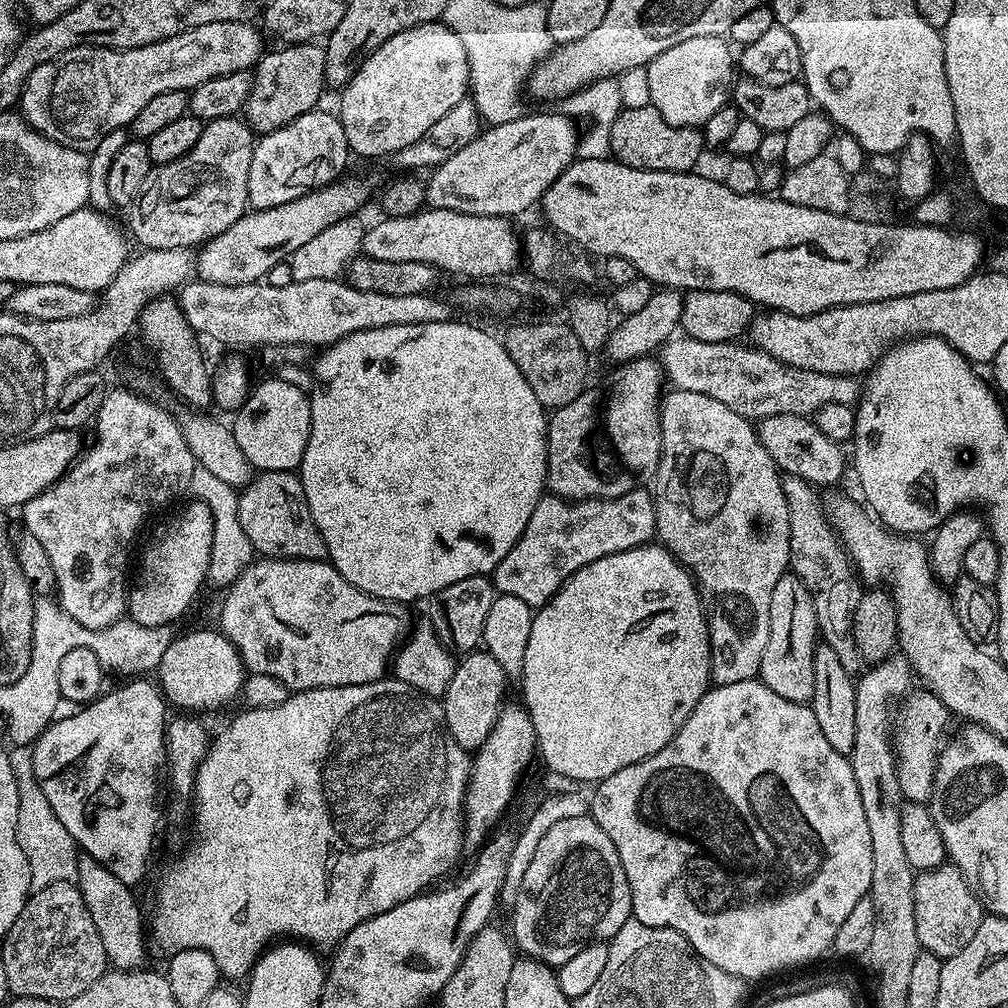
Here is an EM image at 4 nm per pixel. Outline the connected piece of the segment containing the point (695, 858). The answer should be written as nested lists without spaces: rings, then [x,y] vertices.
[[[758,678],[709,687],[698,702],[698,706],[694,706],[690,718],[686,718],[686,722],[678,730],[678,734],[674,734],[674,738],[669,744],[662,746],[662,750],[658,750],[658,754],[654,754],[642,762],[634,762],[634,766],[626,766],[626,770],[618,770],[618,774],[610,774],[610,778],[599,781],[595,788],[596,793],[591,793],[590,796],[590,815],[593,820],[598,822],[598,826],[602,826],[602,830],[606,830],[610,842],[614,842],[614,850],[618,850],[618,858],[622,862],[622,870],[626,870],[626,882],[630,886],[632,916],[638,922],[642,922],[642,926],[658,926],[659,928],[678,930],[678,934],[685,936],[694,951],[702,958],[706,958],[706,962],[714,962],[714,966],[718,966],[718,970],[726,970],[726,974],[734,974],[739,980],[751,982],[751,980],[760,980],[763,976],[772,976],[775,972],[784,974],[788,972],[787,968],[796,970],[800,968],[799,964],[808,964],[811,960],[818,959],[827,948],[829,951],[835,945],[838,926],[842,926],[842,922],[846,922],[850,910],[854,910],[854,906],[858,906],[858,902],[869,895],[872,887],[870,830],[866,827],[866,810],[862,810],[862,797],[858,794],[858,782],[854,782],[851,759],[838,754],[838,750],[834,750],[834,746],[830,746],[830,742],[826,742],[822,729],[818,727],[818,718],[814,718],[812,707],[808,704],[790,702],[790,698],[781,698],[779,694],[774,694],[774,690],[770,690],[770,686],[766,686]]]

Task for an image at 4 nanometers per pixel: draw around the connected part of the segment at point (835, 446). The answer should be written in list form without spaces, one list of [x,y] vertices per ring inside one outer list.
[[[774,414],[759,421],[755,430],[762,446],[766,446],[766,454],[774,458],[781,473],[802,478],[813,486],[836,484],[843,478],[845,449],[843,452],[837,441],[826,438],[826,434],[818,430],[815,419],[798,414]]]

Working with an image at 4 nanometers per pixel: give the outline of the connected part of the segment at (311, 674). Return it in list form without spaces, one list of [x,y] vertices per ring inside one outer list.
[[[256,558],[245,569],[230,587],[224,596],[224,605],[220,608],[219,631],[238,650],[245,669],[249,673],[270,674],[270,678],[278,678],[292,692],[305,692],[311,688],[329,688],[330,686],[358,686],[369,684],[375,680],[385,679],[389,675],[390,665],[400,647],[404,643],[414,624],[414,616],[408,613],[409,605],[399,600],[387,600],[366,594],[358,590],[327,559],[322,560],[274,560],[271,558]]]

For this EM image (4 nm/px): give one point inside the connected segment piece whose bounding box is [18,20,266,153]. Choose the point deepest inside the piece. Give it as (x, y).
(76, 99)

